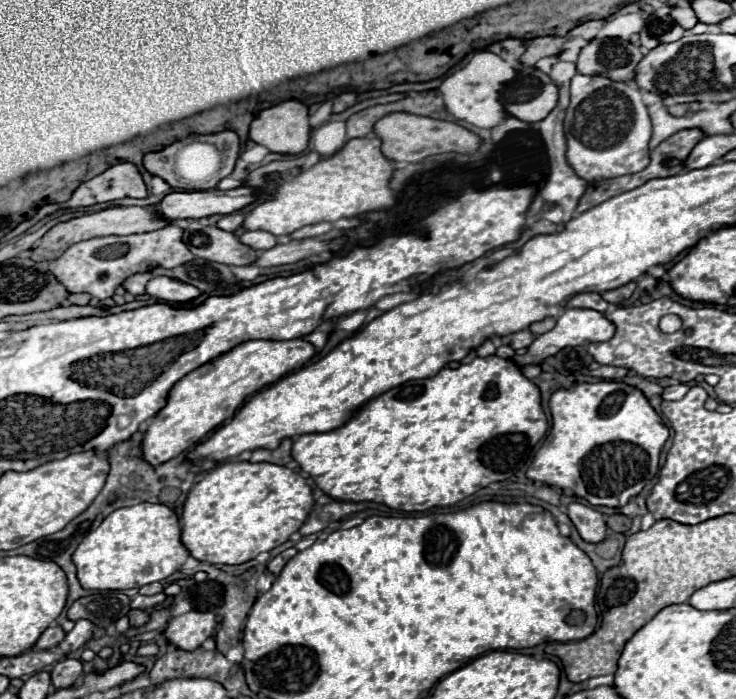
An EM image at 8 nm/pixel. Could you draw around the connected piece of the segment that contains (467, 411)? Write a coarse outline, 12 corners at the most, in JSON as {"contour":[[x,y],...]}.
{"contour":[[474,358],[292,458],[334,500],[452,506],[542,440],[540,390]]}

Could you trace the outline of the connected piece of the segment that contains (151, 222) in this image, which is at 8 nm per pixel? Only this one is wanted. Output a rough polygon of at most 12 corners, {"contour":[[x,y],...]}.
{"contour":[[114,206],[56,224],[32,250],[52,262],[72,244],[168,226],[156,208]]}

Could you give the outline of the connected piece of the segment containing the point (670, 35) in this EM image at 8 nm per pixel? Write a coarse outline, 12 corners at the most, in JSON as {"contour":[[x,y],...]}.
{"contour":[[652,14],[640,32],[640,48],[676,42],[686,30],[670,16]]}

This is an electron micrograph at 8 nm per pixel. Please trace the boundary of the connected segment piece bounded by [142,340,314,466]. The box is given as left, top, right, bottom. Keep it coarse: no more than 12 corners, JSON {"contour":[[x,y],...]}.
{"contour":[[250,340],[172,386],[144,462],[190,450],[300,370],[304,340]]}

